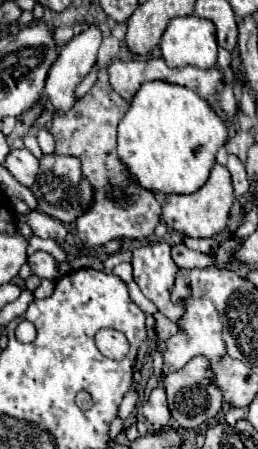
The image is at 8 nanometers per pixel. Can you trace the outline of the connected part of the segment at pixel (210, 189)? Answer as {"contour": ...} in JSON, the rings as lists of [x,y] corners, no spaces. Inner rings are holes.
{"contour":[[[213,164],[207,182],[193,194],[165,194],[163,198],[163,220],[177,232],[193,238],[211,238],[219,234],[229,218],[235,194],[231,186],[231,176],[225,166]]]}

